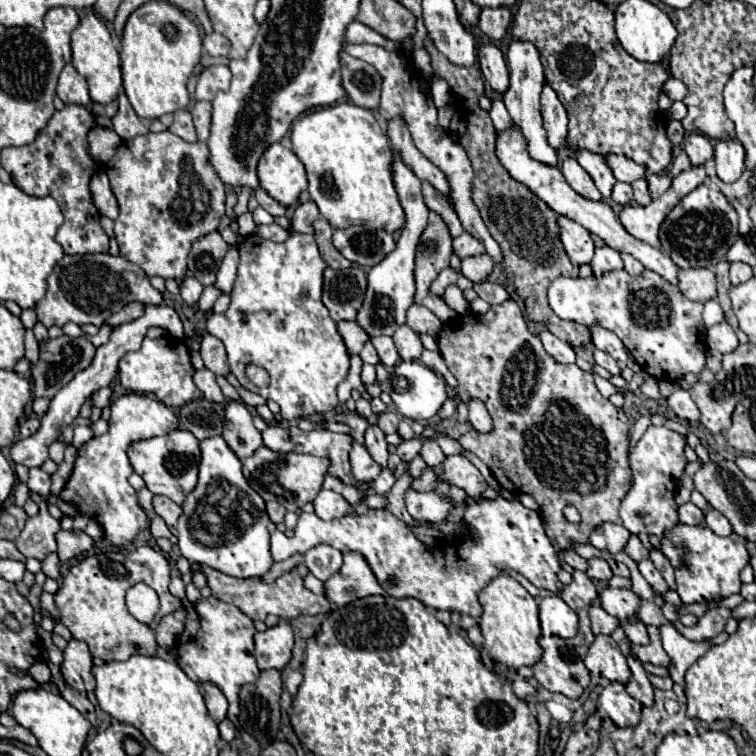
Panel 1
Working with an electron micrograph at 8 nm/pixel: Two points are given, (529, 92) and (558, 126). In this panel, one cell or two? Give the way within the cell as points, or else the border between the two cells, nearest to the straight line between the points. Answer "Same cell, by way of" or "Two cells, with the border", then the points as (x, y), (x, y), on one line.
Two cells, with the border (545, 83), (540, 96), (541, 115), (547, 132), (548, 142), (550, 146), (557, 150)

